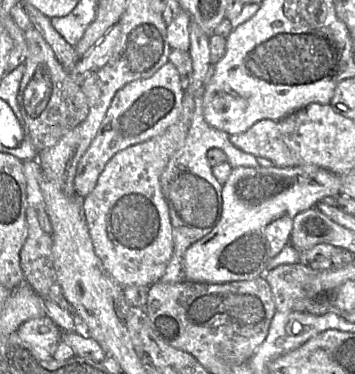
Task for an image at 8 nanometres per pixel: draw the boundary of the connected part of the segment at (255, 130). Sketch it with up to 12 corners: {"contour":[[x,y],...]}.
{"contour":[[260,120],[230,141],[277,167],[298,166],[278,121]]}

